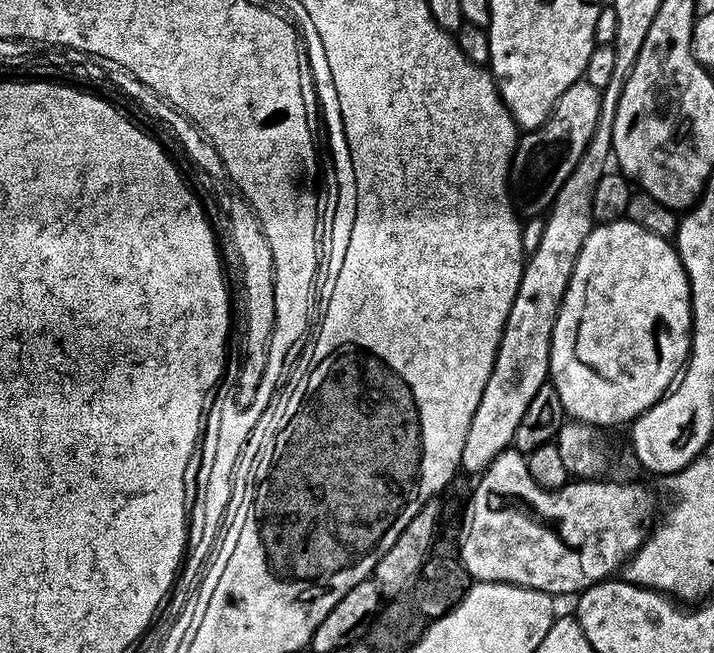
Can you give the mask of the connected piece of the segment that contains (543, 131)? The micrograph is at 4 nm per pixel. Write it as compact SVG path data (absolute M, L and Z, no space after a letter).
M582 78L574 82L574 86L558 98L548 121L540 128L525 131L517 139L510 180L514 185L514 207L521 217L543 217L556 201L562 182L566 182L566 178L570 178L570 170L578 166L578 158L582 158L582 150L586 150L594 134L594 126L598 126L600 94L601 89L590 86L588 80Z

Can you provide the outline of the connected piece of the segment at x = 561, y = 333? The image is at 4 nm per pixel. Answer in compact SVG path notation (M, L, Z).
M627 218L611 220L609 224L596 224L592 232L582 242L582 250L578 254L578 262L574 262L574 274L570 274L570 282L566 286L566 294L562 298L562 306L558 310L558 318L554 322L552 341L550 342L550 366L548 374L554 390L558 390L558 398L562 402L565 413L573 420L581 420L597 429L612 428L615 424L631 425L643 412L650 410L675 385L688 363L688 353L692 350L692 291L686 270L676 253L673 241L667 236L659 236Z

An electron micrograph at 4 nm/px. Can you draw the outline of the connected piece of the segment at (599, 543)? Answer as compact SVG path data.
M510 447L502 454L498 454L498 458L494 458L494 462L490 462L490 466L485 472L479 473L477 480L480 481L477 482L476 489L470 492L468 501L470 518L466 522L460 541L460 560L464 564L469 577L473 581L485 584L513 584L530 590L542 590L543 592L549 592L553 598L568 596L571 592L573 594L582 593L598 582L615 577L623 569L626 561L644 545L644 539L650 535L650 529L657 519L658 511L656 512L656 500L652 497L652 492L646 485L623 484L620 480L608 479L576 478L560 488L543 488L538 486L538 482L534 482L534 478L528 469L528 457L525 453L516 451L515 447Z

